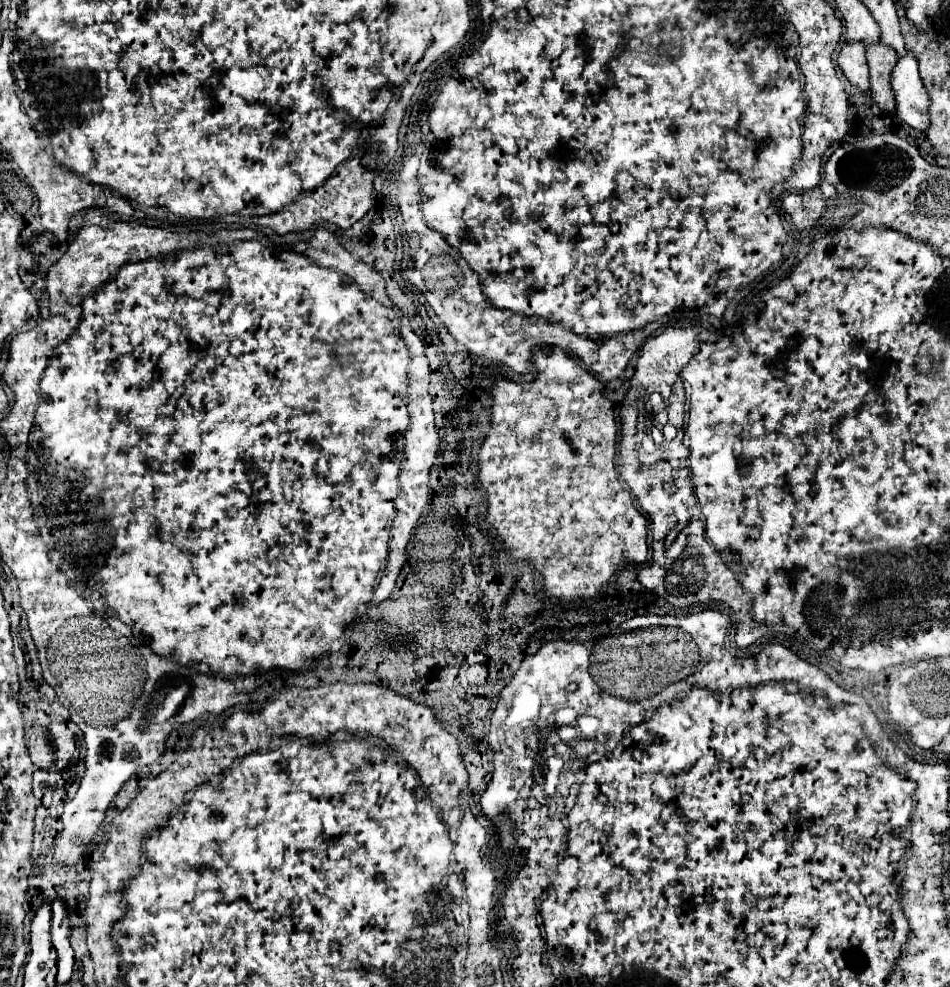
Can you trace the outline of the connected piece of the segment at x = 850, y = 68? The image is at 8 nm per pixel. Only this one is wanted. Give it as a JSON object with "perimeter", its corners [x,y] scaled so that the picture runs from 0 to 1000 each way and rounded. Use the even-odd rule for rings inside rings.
{"perimeter":[[[888,43],[886,51],[882,55],[882,67],[888,73],[888,77],[905,91],[914,93],[916,83],[914,83],[914,67],[912,67],[912,57],[909,57],[909,45],[907,43]]]}

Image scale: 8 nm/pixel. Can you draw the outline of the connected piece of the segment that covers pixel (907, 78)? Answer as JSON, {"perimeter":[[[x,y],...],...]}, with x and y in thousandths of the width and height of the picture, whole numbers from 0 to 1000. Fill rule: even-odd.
{"perimeter":[[[954,51],[952,57],[945,57],[945,63],[939,71],[939,91],[943,99],[943,116],[960,130],[975,132],[979,122],[975,116],[977,95],[966,75],[966,61],[962,53]]]}

